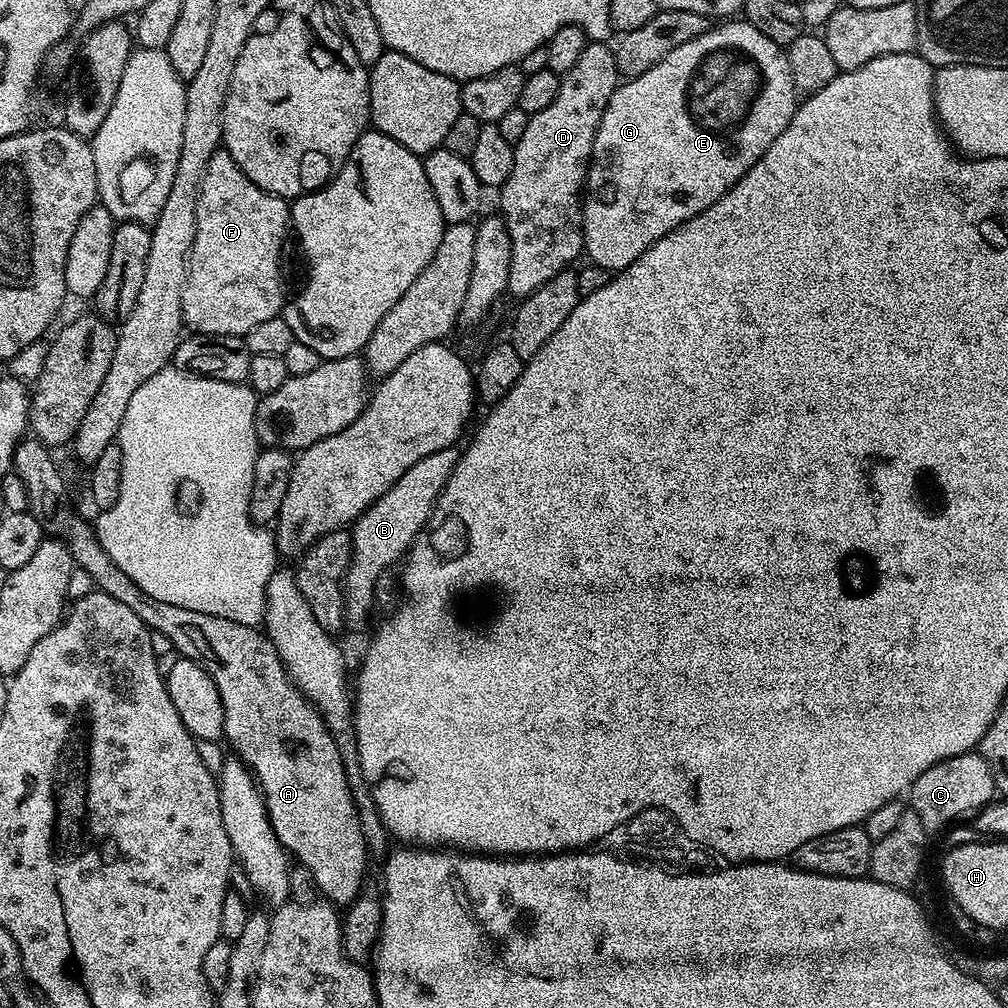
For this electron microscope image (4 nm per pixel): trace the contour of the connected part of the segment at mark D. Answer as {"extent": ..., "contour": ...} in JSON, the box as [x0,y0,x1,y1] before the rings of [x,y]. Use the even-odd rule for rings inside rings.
{"extent":[514,41,620,172],"contour":[[[596,41],[596,48],[586,44],[588,52],[582,50],[584,56],[579,56],[576,68],[570,68],[572,76],[564,75],[568,80],[560,79],[558,95],[560,100],[554,98],[544,110],[531,115],[528,119],[526,131],[522,134],[514,146],[514,152],[520,152],[520,172],[579,172],[585,169],[591,159],[592,148],[596,140],[597,128],[601,122],[601,116],[609,104],[610,98],[620,82],[620,75],[617,70],[615,51],[609,43]]]}

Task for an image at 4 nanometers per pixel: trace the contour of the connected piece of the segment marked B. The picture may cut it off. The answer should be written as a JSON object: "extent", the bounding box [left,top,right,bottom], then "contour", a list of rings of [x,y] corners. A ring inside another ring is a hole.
{"extent":[344,447,458,632],"contour":[[[455,447],[438,450],[422,462],[414,462],[378,502],[374,502],[351,525],[352,561],[344,575],[344,622],[347,631],[356,632],[368,622],[372,612],[372,599],[376,596],[376,583],[384,576],[384,571],[392,563],[399,561],[412,547],[416,536],[430,518],[436,499],[442,494],[446,482],[456,465],[458,455]]]}

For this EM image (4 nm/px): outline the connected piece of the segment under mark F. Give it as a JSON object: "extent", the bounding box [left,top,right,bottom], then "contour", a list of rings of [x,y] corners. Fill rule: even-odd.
{"extent":[180,149,290,336],"contour":[[[216,149],[200,187],[195,242],[180,303],[181,319],[189,331],[241,336],[283,311],[286,295],[282,292],[280,250],[290,221],[285,197],[261,190],[246,178],[228,151]]]}

